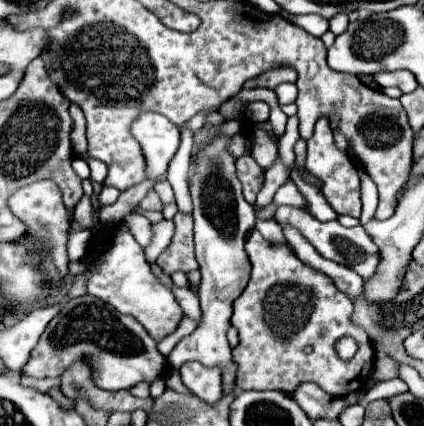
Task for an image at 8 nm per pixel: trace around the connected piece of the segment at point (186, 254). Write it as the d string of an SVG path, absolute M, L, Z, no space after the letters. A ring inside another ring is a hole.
M178 212L174 216L176 232L170 242L170 246L160 254L158 264L166 274L172 274L176 270L190 272L198 268L196 256L194 256L194 232L192 232L192 214Z

